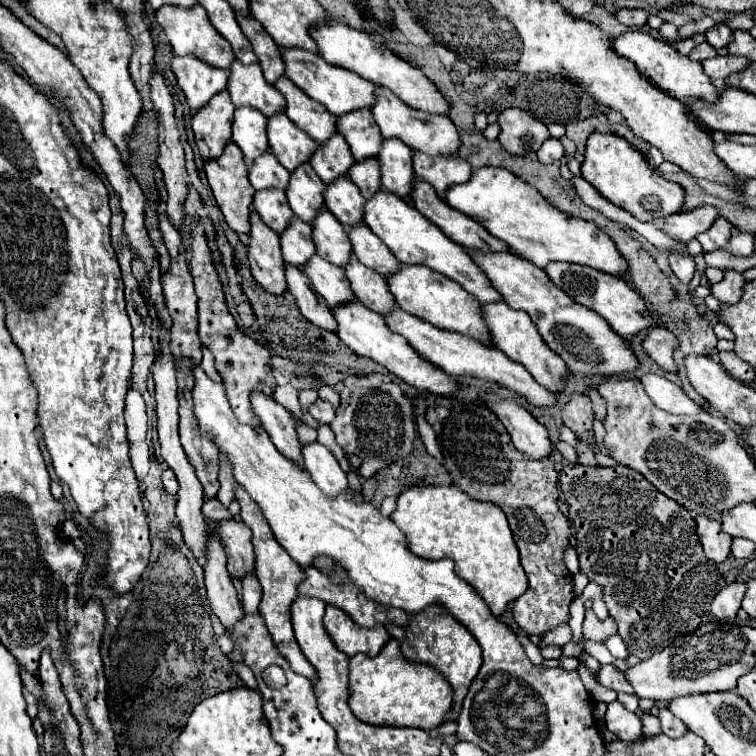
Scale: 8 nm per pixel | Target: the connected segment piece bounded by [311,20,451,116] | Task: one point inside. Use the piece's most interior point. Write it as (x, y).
(342, 46)

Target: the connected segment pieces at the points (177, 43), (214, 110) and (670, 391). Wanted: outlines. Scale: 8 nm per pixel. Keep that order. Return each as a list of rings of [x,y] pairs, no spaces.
[[[165,6],[161,10],[157,10],[157,22],[161,24],[161,28],[165,30],[171,46],[173,46],[173,52],[177,56],[187,56],[187,54],[195,54],[199,60],[203,60],[205,64],[209,66],[215,66],[215,68],[223,68],[223,70],[229,70],[235,56],[233,56],[233,50],[231,50],[231,44],[213,28],[213,24],[209,22],[207,18],[207,12],[205,8],[197,6],[193,8],[193,12],[185,12],[185,8],[173,8],[173,6]]]
[[[219,92],[193,116],[195,142],[203,160],[215,160],[223,154],[231,140],[233,112],[235,108],[229,100],[229,92]]]
[[[647,374],[641,378],[641,384],[649,398],[665,412],[671,414],[699,414],[705,412],[697,402],[693,402],[677,384],[669,382],[663,376]]]

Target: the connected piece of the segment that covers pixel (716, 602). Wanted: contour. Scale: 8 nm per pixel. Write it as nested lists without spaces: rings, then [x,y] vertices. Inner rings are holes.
[[[733,582],[727,584],[711,602],[711,612],[717,616],[717,620],[727,620],[735,618],[737,610],[741,608],[741,600],[745,594],[747,586],[745,582]]]

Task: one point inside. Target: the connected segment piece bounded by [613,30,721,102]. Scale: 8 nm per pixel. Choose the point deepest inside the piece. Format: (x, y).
(657, 61)

